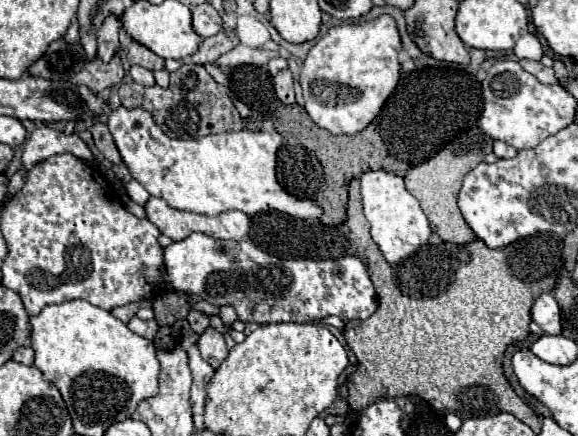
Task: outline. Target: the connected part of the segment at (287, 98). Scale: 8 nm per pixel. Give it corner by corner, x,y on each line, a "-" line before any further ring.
281,70
275,78
273,78
273,86
275,86
275,94
283,104
295,104
295,92
293,92
293,76
289,70

